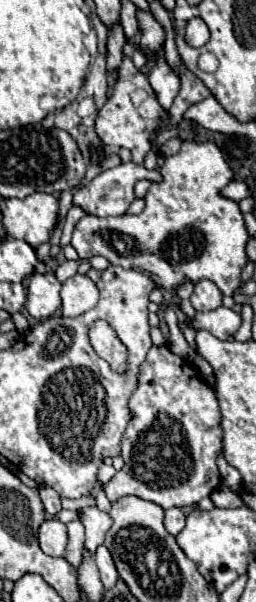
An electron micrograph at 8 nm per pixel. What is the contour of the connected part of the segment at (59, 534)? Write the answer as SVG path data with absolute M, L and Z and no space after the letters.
M44 521L38 531L40 547L46 555L52 557L64 557L66 555L66 543L68 543L68 533L66 525L60 521Z

